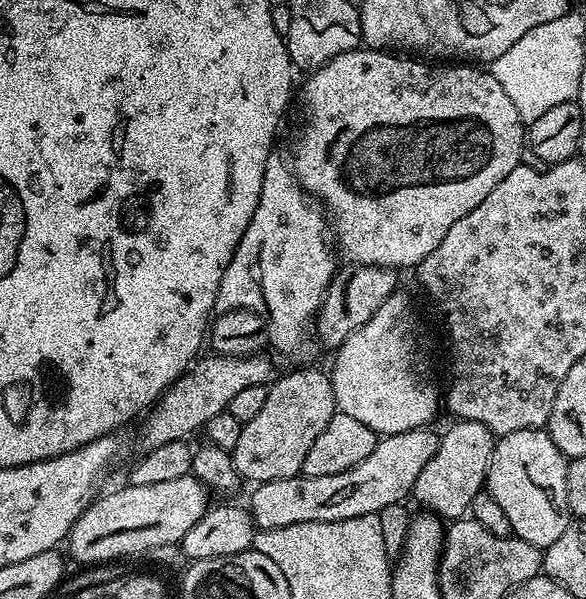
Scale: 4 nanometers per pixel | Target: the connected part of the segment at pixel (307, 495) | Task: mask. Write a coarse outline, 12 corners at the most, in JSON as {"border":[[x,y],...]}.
{"border":[[384,435],[353,469],[254,488],[260,531],[378,515],[412,494],[440,436]]}

